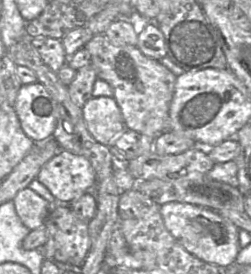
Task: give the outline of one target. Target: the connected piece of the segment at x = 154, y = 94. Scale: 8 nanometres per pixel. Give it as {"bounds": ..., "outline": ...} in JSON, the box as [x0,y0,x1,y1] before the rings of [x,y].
{"bounds":[85,34,177,137],"outline":[[[103,34],[94,35],[85,45],[98,78],[113,89],[125,127],[140,135],[158,137],[169,129],[169,108],[177,76],[159,60],[145,56],[137,46],[115,46]]]}

